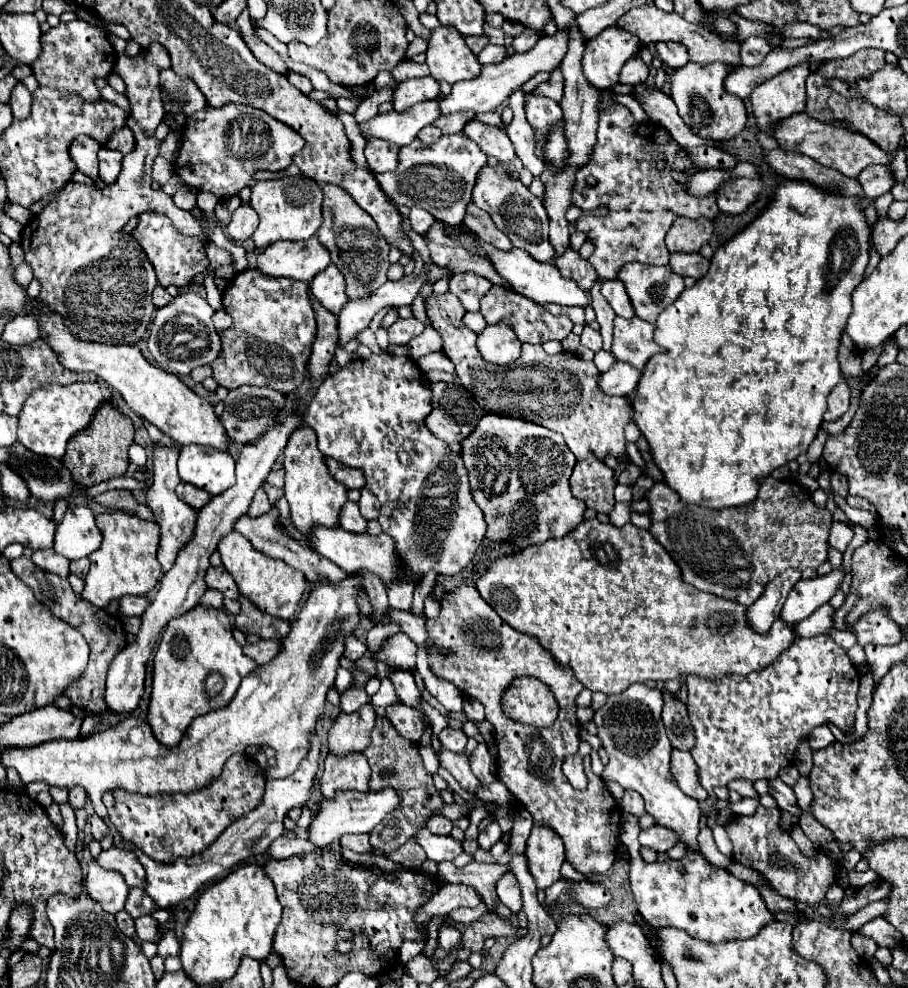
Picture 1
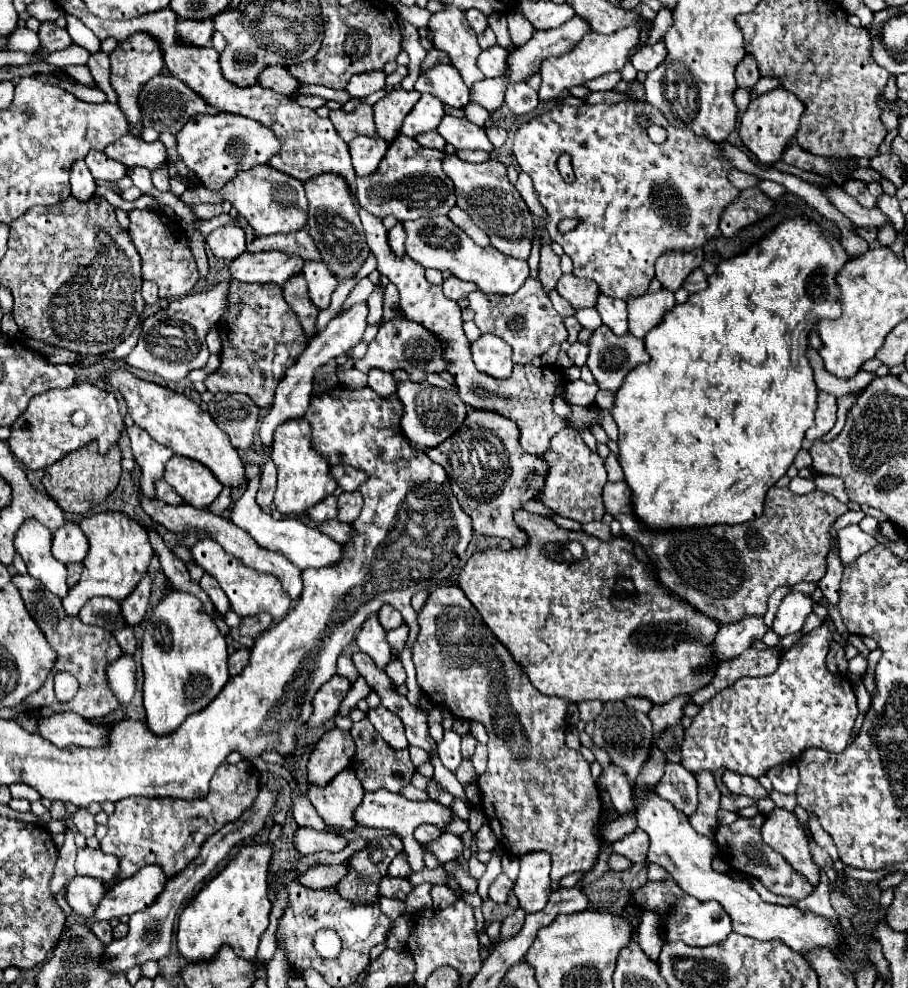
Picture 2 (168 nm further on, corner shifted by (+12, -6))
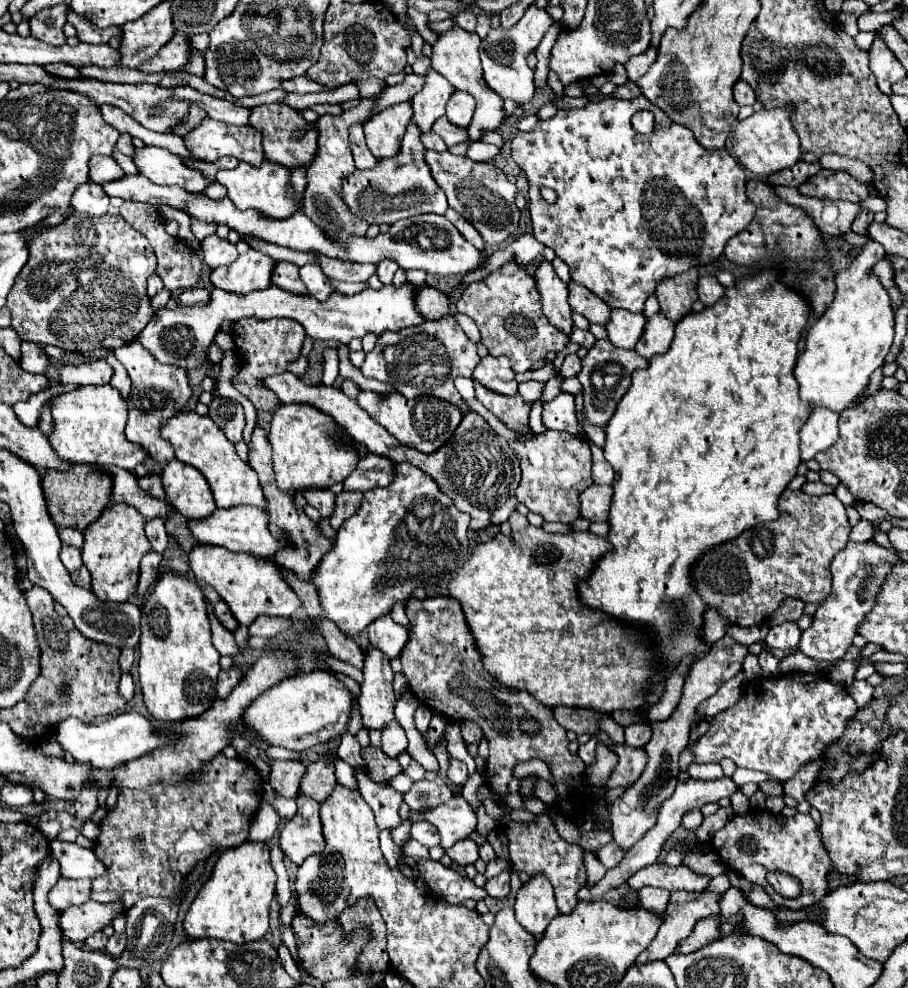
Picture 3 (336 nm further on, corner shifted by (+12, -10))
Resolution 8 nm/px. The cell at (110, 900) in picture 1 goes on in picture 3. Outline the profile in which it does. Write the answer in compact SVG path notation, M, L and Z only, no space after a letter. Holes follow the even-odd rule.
M60 878L56 886L50 890L48 898L56 910L66 910L70 906L82 906L90 900L92 882L90 880L66 880Z

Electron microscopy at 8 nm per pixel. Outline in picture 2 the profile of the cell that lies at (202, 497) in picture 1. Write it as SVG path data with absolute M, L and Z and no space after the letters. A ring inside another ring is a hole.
M158 480L154 488L156 488L156 498L158 498L158 500L168 502L170 506L178 506L178 504L182 504L182 498L180 498L180 496L172 490L172 486L166 484L164 480Z

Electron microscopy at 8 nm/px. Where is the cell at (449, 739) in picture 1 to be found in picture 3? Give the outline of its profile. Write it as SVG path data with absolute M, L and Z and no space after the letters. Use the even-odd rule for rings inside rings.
M450 758L450 768L448 768L448 778L456 784L456 786L462 786L466 782L466 764L462 760L456 760L456 758Z

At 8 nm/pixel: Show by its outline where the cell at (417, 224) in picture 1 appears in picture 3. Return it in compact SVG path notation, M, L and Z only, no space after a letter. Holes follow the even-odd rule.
M382 260L382 262L376 264L376 274L380 276L380 280L382 280L384 284L392 284L392 278L394 278L394 274L396 274L398 268L400 268L400 266L398 266L396 262L392 262L392 260Z

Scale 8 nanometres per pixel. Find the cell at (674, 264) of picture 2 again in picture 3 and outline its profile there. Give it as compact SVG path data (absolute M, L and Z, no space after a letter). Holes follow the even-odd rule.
M690 268L688 272L666 278L656 286L656 298L660 302L660 310L672 322L678 322L684 314L692 310L690 308L692 302L698 300L696 284L698 284L698 268Z

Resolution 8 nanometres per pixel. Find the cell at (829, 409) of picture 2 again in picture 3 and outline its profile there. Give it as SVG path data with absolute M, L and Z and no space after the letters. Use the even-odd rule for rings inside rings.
M816 406L808 422L800 430L800 452L802 460L814 458L814 454L828 450L838 440L838 414L828 408Z

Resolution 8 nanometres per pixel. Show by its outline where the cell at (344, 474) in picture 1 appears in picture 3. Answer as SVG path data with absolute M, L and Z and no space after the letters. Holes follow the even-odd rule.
M372 452L362 454L358 466L354 468L354 472L344 480L344 490L372 490L378 486L388 486L392 480L392 462L384 456L376 456Z

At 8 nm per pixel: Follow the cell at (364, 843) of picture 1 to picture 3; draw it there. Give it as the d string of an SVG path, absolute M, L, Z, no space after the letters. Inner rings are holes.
M306 794L296 796L298 812L286 822L280 834L280 848L294 862L302 864L308 856L320 854L326 846L320 822L320 804Z

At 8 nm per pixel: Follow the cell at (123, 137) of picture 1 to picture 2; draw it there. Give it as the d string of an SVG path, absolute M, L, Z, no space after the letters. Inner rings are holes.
M132 134L122 136L118 142L110 144L104 152L108 154L108 158L122 162L124 166L144 166L148 170L158 170L168 160L166 148L160 140L148 144Z

